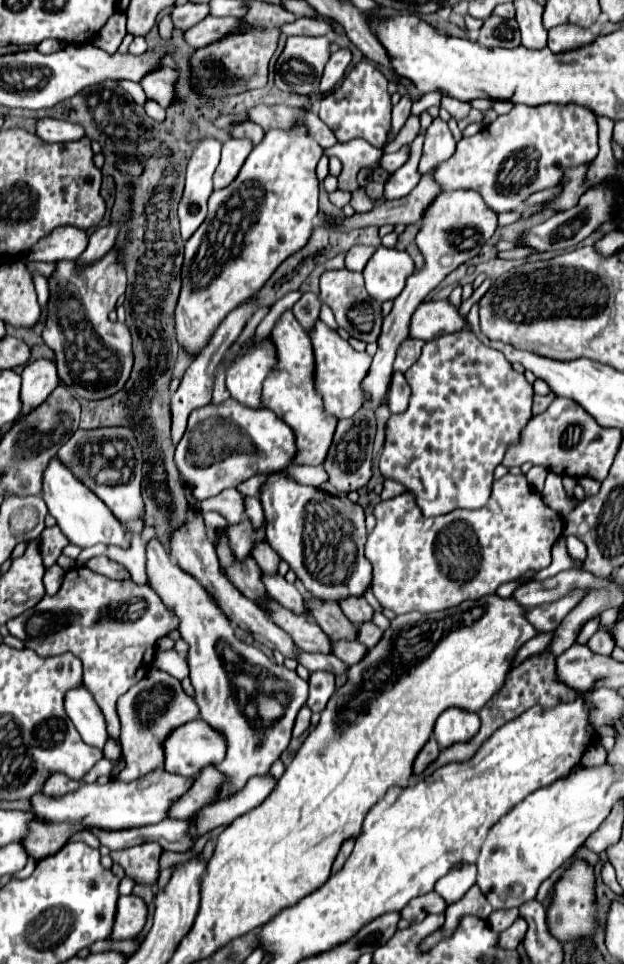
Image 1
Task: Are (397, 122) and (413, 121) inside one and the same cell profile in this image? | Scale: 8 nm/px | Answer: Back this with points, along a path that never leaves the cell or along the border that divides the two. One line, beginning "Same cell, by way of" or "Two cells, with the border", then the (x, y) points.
Two cells, with the border (383, 151), (388, 144), (394, 141), (399, 131), (404, 126), (404, 124), (406, 123), (407, 119), (411, 114)

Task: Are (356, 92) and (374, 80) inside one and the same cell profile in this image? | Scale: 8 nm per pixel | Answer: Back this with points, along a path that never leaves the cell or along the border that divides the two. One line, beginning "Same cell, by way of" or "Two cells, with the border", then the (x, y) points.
Same cell, by way of (368, 86)

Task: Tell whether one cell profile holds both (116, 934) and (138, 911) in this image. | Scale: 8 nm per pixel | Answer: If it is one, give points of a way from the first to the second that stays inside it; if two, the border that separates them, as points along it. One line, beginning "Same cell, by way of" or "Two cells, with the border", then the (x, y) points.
Same cell, by way of (135, 924)

